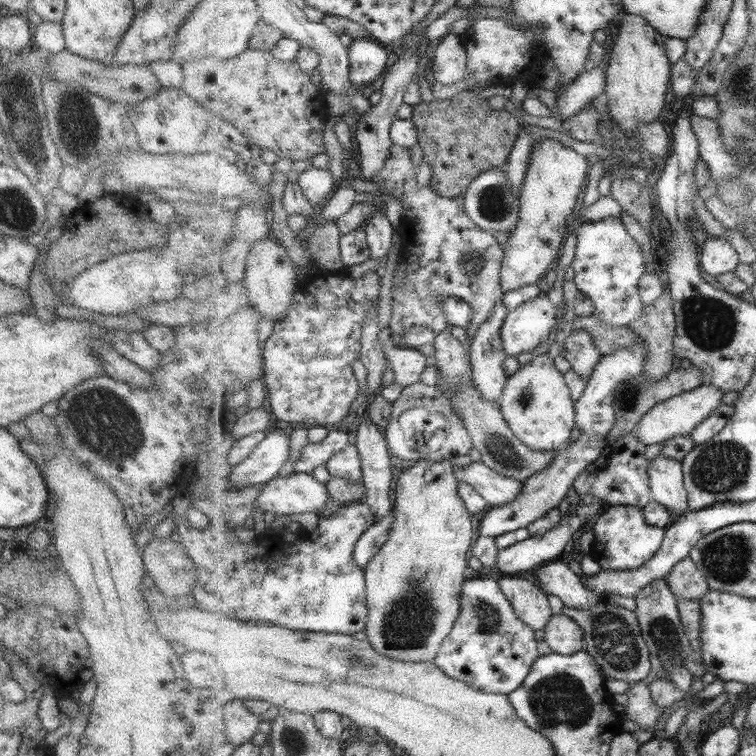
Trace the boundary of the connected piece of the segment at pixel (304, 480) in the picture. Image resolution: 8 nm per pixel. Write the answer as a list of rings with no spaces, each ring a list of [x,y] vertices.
[[[291,473],[288,477],[277,475],[262,488],[255,507],[262,512],[285,514],[305,514],[314,512],[320,516],[321,510],[331,504],[330,493],[325,483],[319,482],[309,473]]]

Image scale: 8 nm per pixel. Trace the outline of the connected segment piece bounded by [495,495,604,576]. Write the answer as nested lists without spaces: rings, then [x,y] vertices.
[[[582,495],[581,502],[577,506],[574,514],[563,516],[559,526],[556,526],[553,530],[549,530],[543,536],[530,536],[528,539],[523,540],[523,542],[518,542],[513,546],[500,550],[495,567],[503,574],[515,576],[519,572],[527,572],[527,570],[537,569],[538,567],[545,566],[549,562],[551,563],[551,561],[556,559],[565,550],[565,546],[569,544],[569,540],[573,538],[573,534],[581,530],[581,527],[582,529],[585,528],[584,525],[589,520],[593,520],[595,514],[599,514],[603,503],[603,500],[596,498],[594,495]]]

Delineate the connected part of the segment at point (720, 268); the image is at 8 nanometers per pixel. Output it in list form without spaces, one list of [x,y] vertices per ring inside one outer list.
[[[707,237],[702,244],[700,265],[713,277],[735,271],[739,266],[740,256],[735,247],[725,237]]]

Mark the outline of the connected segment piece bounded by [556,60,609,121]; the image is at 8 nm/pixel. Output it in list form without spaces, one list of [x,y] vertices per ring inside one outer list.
[[[601,60],[597,68],[581,73],[575,82],[564,88],[564,92],[558,96],[556,102],[561,121],[566,121],[573,118],[575,114],[579,114],[593,99],[604,99],[607,66],[609,66],[609,61],[603,64]]]

